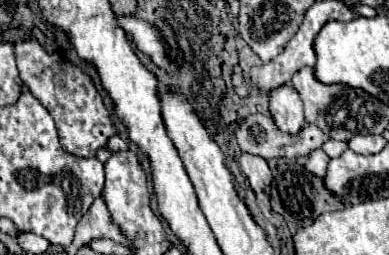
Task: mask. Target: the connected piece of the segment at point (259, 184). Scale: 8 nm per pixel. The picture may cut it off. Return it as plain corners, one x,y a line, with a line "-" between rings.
242,153
238,163
240,163
242,173
248,177
250,187
254,189
254,193
256,195
264,193
264,189
272,181
272,173
268,169
268,163
262,157
256,157
256,155
250,155
250,153

